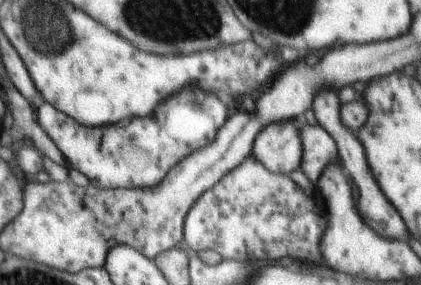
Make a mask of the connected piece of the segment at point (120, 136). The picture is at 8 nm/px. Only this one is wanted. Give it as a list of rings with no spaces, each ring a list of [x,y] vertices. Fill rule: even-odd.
[[[197,86],[181,88],[177,94],[165,98],[165,102],[151,112],[151,116],[143,114],[141,118],[131,118],[125,126],[79,126],[63,111],[49,106],[45,101],[36,110],[37,124],[63,154],[68,168],[79,170],[89,184],[104,189],[157,184],[183,157],[209,145],[227,118],[223,100]],[[89,132],[99,140],[91,140]]]

